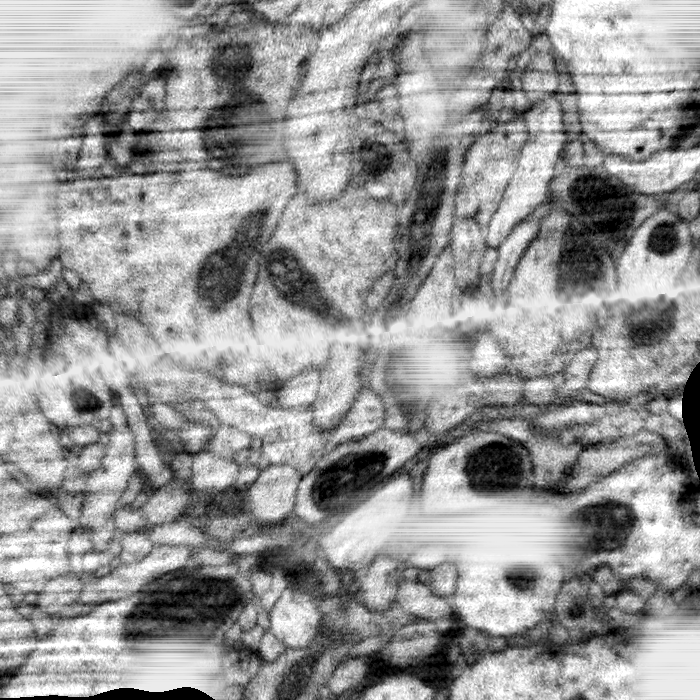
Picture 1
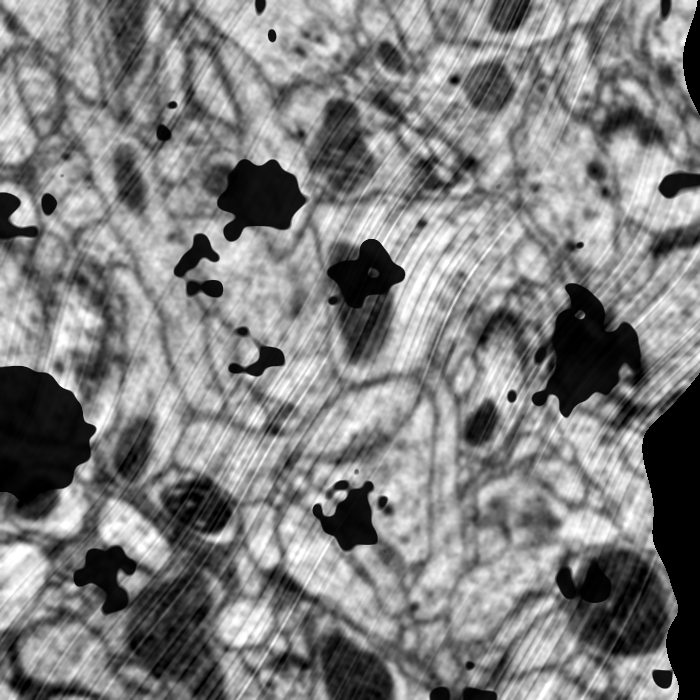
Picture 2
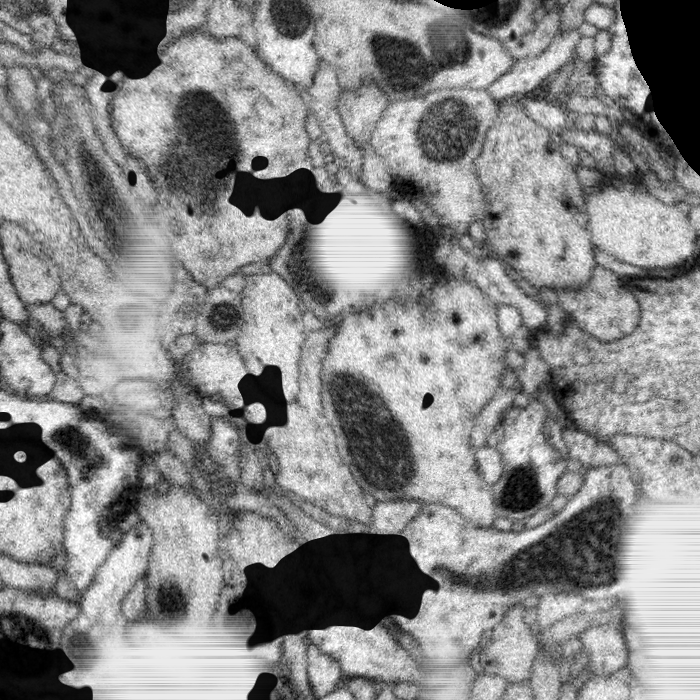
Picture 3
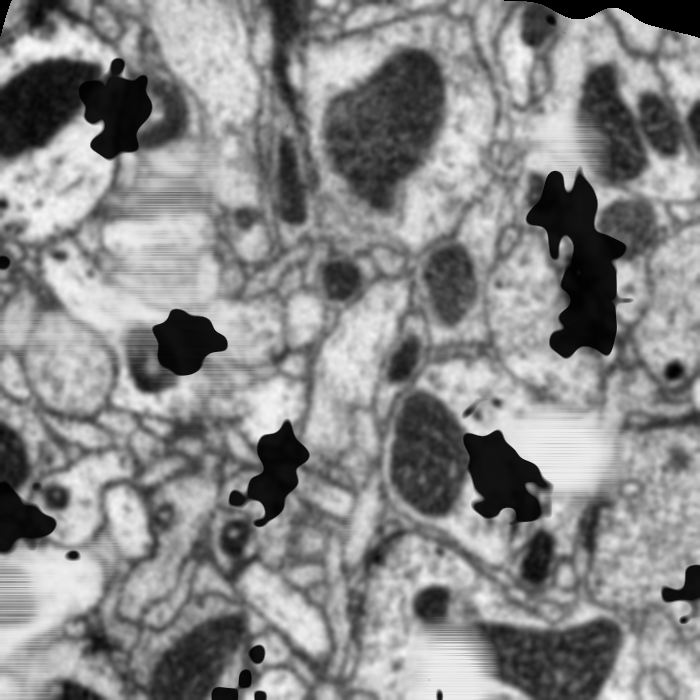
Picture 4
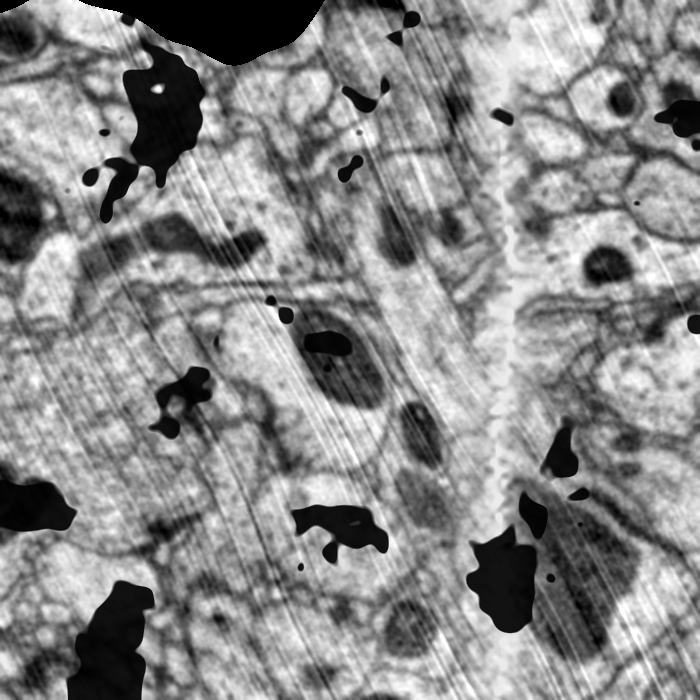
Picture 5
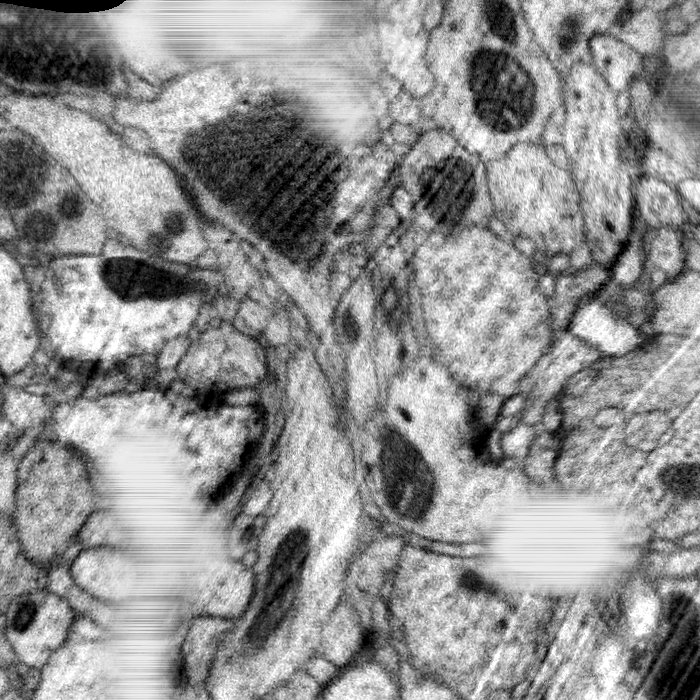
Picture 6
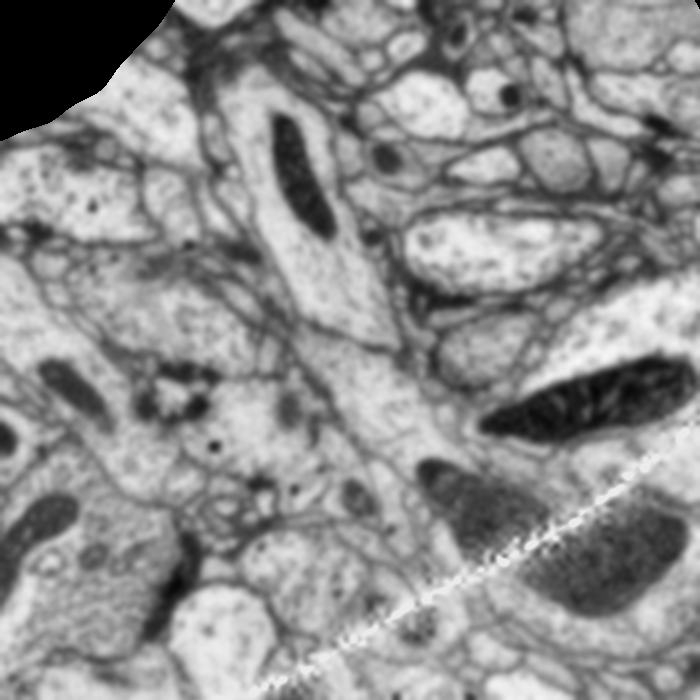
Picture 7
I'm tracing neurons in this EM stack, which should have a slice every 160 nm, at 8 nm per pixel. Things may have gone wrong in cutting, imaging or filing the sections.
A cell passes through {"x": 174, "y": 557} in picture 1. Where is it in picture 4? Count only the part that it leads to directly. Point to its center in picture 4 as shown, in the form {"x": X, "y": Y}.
{"x": 286, "y": 609}

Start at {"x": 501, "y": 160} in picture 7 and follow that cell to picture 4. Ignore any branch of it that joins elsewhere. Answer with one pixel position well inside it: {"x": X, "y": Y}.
{"x": 127, "y": 520}

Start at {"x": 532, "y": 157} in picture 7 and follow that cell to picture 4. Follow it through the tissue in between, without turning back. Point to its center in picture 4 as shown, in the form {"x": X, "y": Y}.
{"x": 70, "y": 371}

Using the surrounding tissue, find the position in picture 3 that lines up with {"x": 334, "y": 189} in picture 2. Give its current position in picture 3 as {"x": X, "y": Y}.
{"x": 310, "y": 298}

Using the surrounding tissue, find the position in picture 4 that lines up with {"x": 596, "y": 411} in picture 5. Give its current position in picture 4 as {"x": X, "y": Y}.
{"x": 250, "y": 253}

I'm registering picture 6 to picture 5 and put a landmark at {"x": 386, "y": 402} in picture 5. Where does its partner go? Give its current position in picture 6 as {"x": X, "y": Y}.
{"x": 374, "y": 395}

